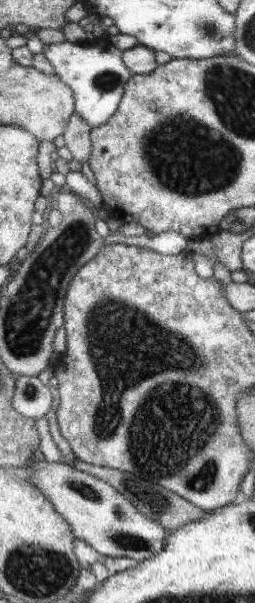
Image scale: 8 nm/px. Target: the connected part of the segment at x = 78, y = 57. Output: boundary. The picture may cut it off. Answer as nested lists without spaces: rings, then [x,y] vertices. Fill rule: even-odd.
[[[66,40],[56,45],[44,45],[42,54],[53,66],[54,74],[61,78],[74,96],[73,113],[88,121],[90,127],[101,125],[110,119],[118,109],[118,103],[125,91],[126,81],[133,75],[121,63],[121,51],[99,43],[95,49],[93,45],[75,45]]]

